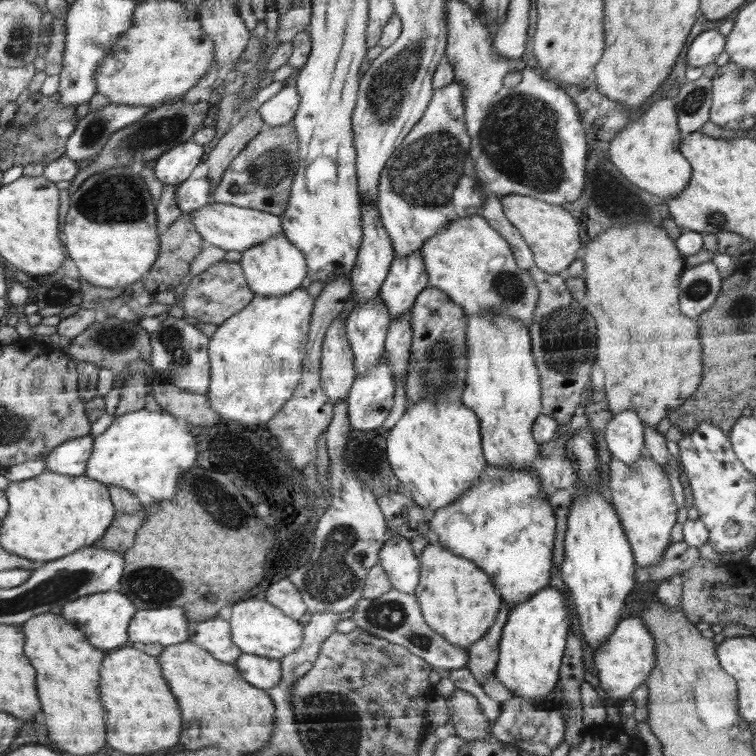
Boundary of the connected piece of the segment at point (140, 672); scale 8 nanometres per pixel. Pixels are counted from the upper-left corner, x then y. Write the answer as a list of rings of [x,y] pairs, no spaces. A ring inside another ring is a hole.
[[[120,647],[104,658],[100,702],[108,710],[108,746],[126,754],[146,754],[173,747],[182,732],[180,708],[160,674],[160,660],[134,647]]]

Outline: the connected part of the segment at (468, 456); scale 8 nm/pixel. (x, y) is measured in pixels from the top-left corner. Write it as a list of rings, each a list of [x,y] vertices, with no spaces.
[[[461,400],[410,402],[398,422],[389,429],[387,459],[394,476],[410,488],[412,501],[431,514],[458,501],[487,468],[480,419]]]

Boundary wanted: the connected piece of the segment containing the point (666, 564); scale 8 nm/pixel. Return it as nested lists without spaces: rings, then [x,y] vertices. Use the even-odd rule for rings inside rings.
[[[673,542],[664,551],[662,561],[639,567],[635,565],[635,582],[664,581],[689,570],[694,562],[700,558],[698,549],[686,542]]]

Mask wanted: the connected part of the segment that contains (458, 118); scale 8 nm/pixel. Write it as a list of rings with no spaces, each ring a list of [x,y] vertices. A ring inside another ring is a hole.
[[[454,80],[447,87],[444,86],[444,89],[435,90],[434,98],[422,120],[395,150],[380,178],[377,201],[380,220],[394,248],[395,256],[400,256],[400,258],[421,250],[424,241],[435,237],[452,221],[479,214],[482,209],[484,202],[482,192],[480,192],[482,185],[474,169],[471,139],[466,133],[463,88],[462,84]]]

